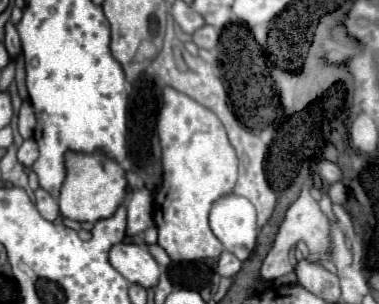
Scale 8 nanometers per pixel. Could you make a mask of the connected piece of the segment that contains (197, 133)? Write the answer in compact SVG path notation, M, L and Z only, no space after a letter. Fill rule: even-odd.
M165 86L157 134L163 148L163 194L165 194L161 204L163 220L157 222L159 230L157 244L175 262L217 258L221 254L217 260L219 276L235 276L241 268L241 260L237 260L231 252L223 252L223 244L213 236L207 224L211 204L223 194L229 194L237 180L235 150L227 140L221 120L187 94L171 86Z

